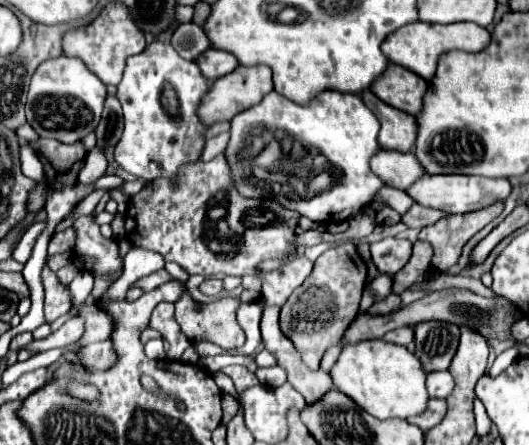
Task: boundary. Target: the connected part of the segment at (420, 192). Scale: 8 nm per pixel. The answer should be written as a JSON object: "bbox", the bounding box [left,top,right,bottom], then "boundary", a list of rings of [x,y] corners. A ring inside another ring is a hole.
{"bbox":[409,175,511,213],"boundary":[[[425,175],[425,179],[419,179],[413,187],[409,187],[409,195],[433,209],[441,209],[445,213],[469,213],[485,209],[497,201],[505,201],[511,193],[511,183],[507,179],[485,179],[475,175]]]}

